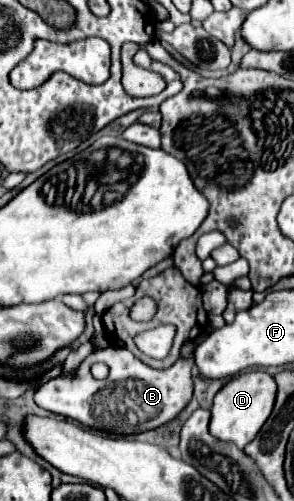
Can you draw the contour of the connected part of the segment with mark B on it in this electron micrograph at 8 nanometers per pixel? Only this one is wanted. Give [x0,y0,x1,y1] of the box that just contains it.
[34,346,194,434]

